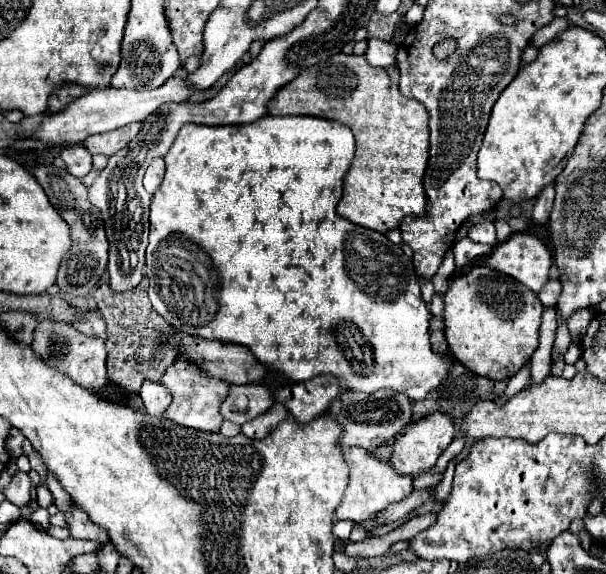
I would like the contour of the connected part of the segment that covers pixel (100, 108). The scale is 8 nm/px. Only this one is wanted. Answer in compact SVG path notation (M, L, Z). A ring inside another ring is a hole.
M171 76L163 86L155 90L127 90L127 88L113 88L107 86L105 90L91 90L89 94L77 98L67 106L67 110L51 114L37 130L39 140L47 140L53 144L63 142L83 142L91 134L109 132L119 126L125 126L135 120L143 120L147 114L155 112L165 102L185 102L195 90L179 76Z

